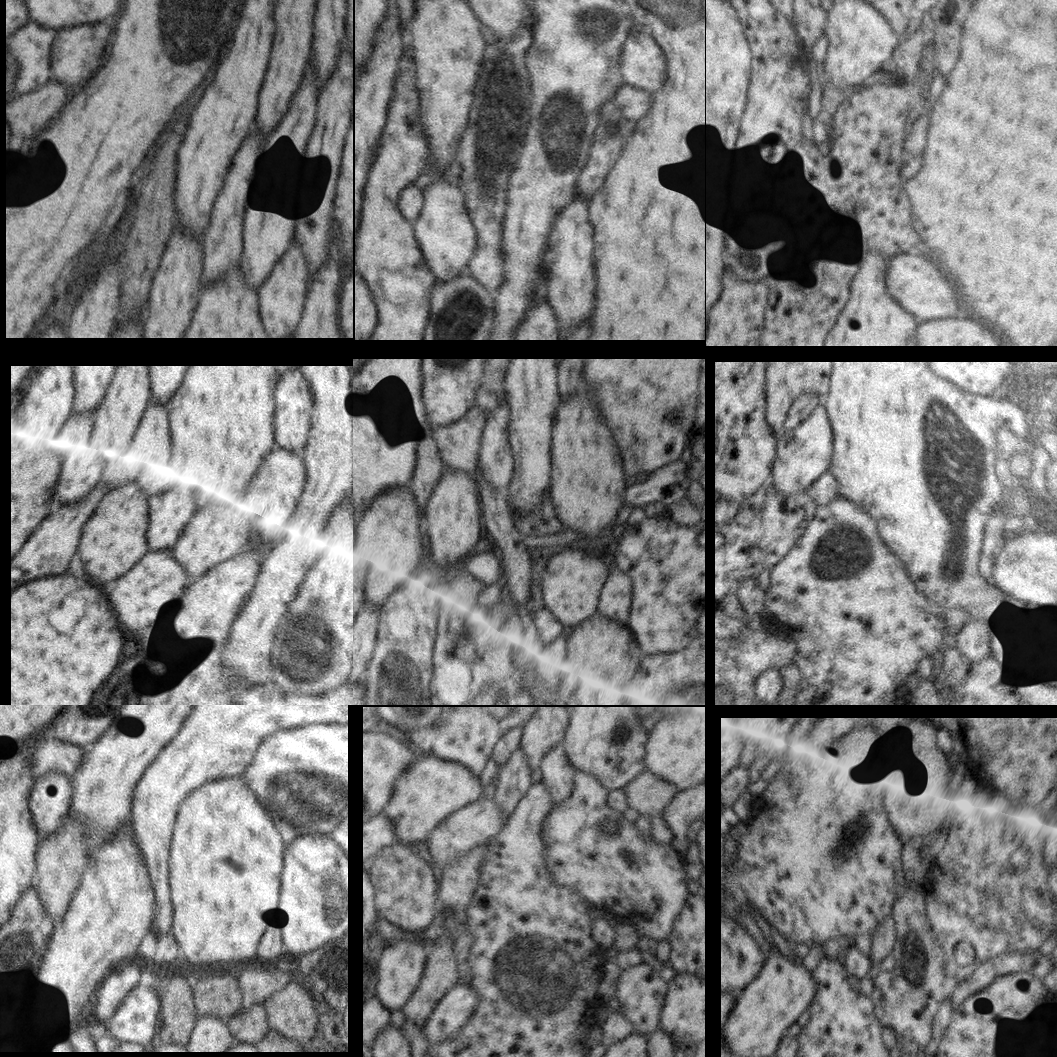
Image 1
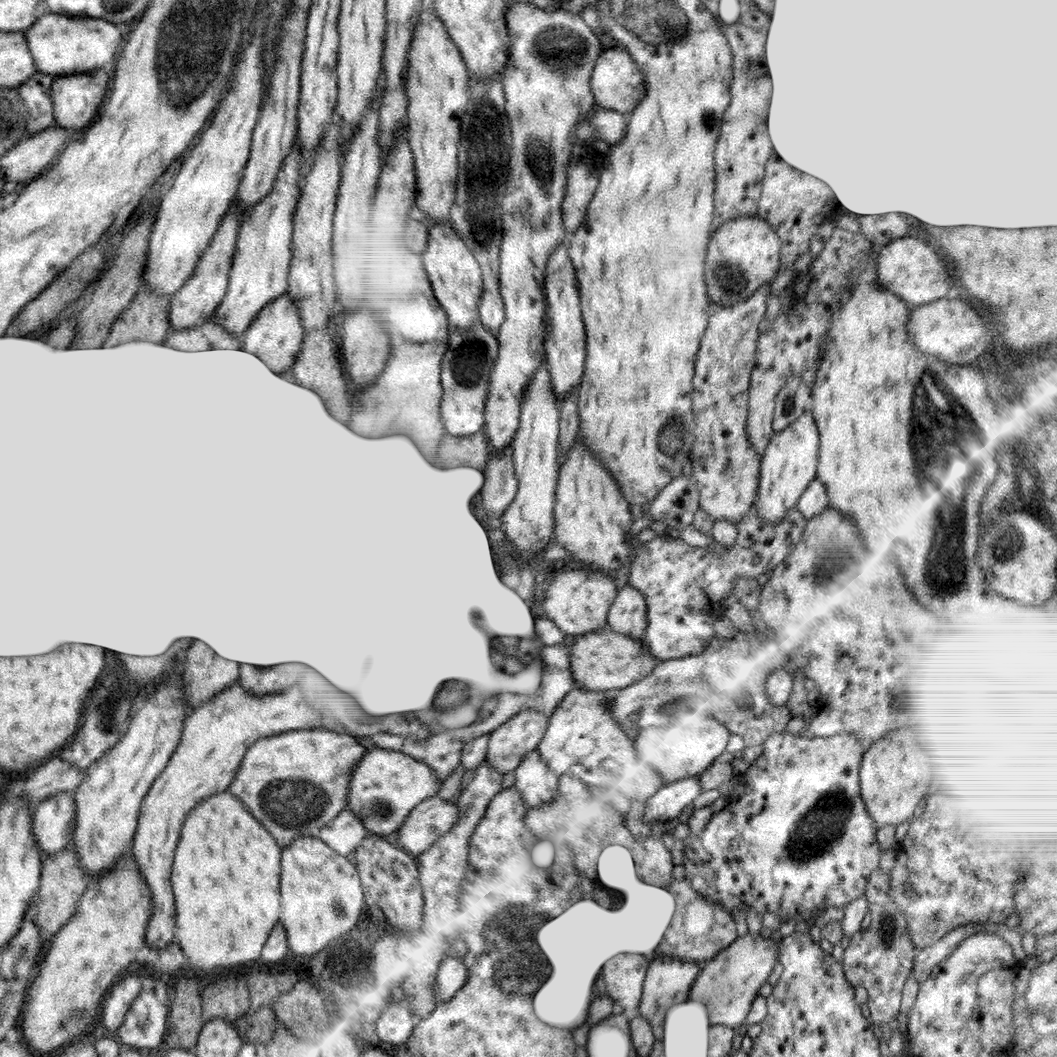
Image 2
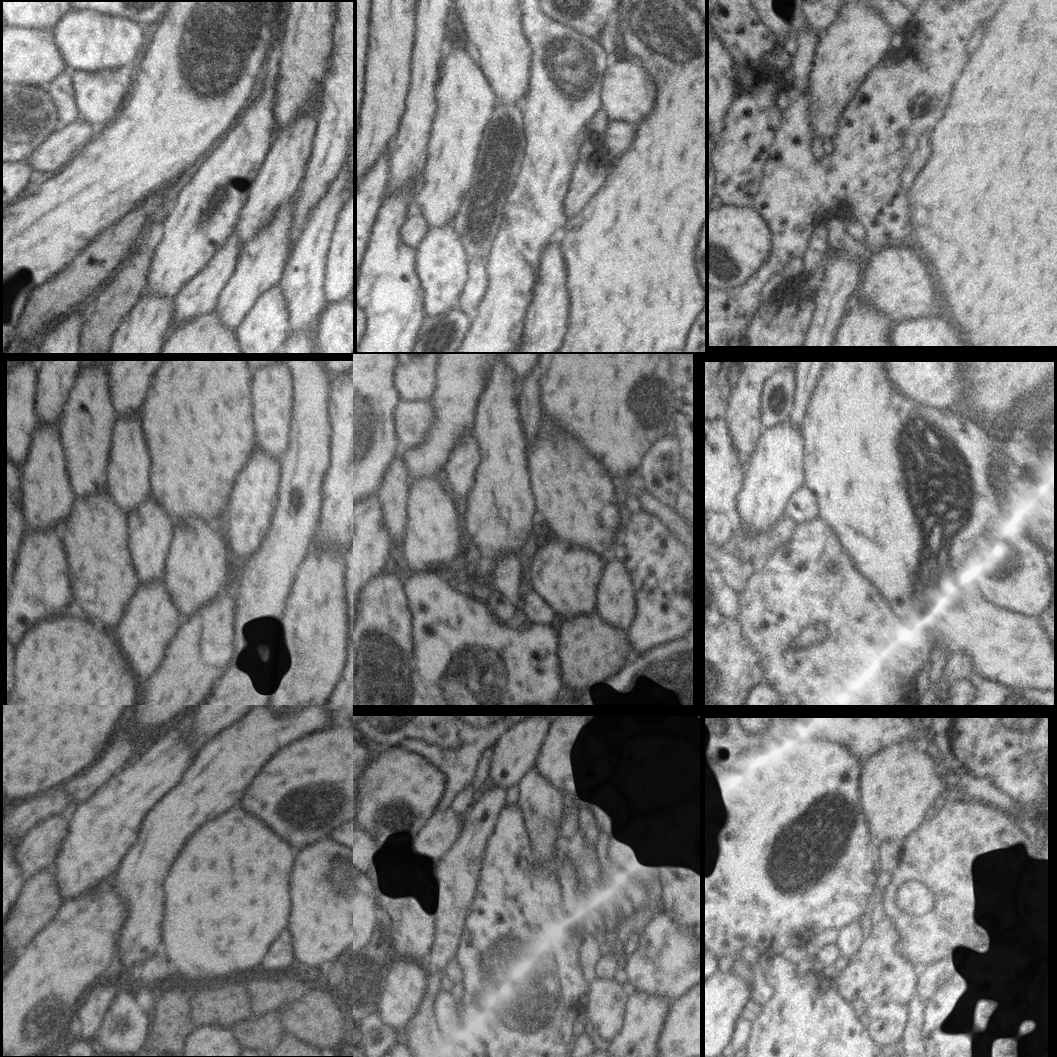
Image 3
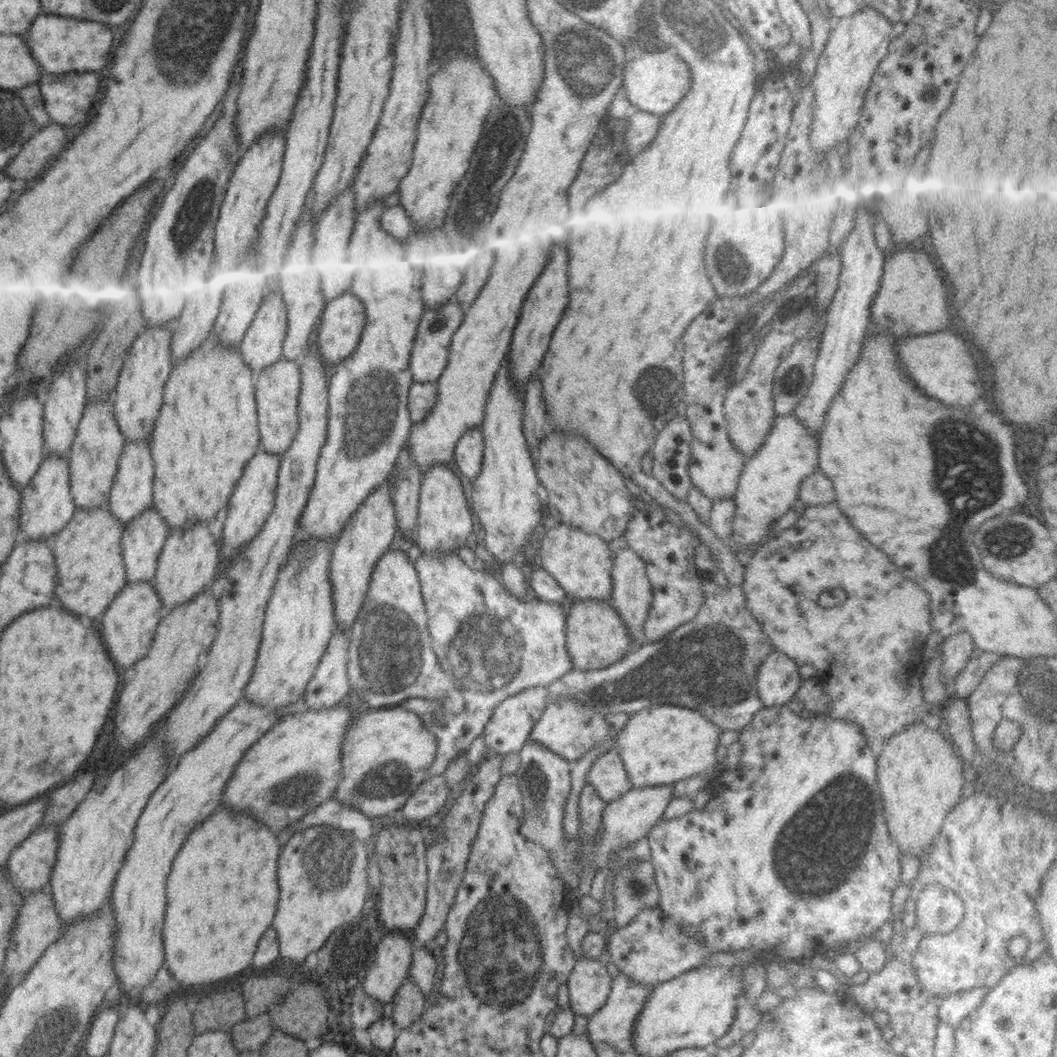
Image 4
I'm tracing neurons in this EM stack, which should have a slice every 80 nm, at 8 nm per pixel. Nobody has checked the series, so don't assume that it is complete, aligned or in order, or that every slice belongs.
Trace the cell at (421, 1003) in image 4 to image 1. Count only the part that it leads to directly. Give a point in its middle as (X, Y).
(441, 975)

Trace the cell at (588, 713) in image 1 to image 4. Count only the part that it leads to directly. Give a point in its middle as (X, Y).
(570, 729)

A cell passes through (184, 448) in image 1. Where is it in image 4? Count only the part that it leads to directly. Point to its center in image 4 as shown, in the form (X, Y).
(205, 436)

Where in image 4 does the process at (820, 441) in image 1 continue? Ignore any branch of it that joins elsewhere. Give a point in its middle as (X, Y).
(788, 456)

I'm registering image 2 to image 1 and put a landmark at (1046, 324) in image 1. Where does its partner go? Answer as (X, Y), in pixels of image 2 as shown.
(1054, 304)

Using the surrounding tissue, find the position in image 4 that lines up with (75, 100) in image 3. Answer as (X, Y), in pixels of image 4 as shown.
(44, 109)

